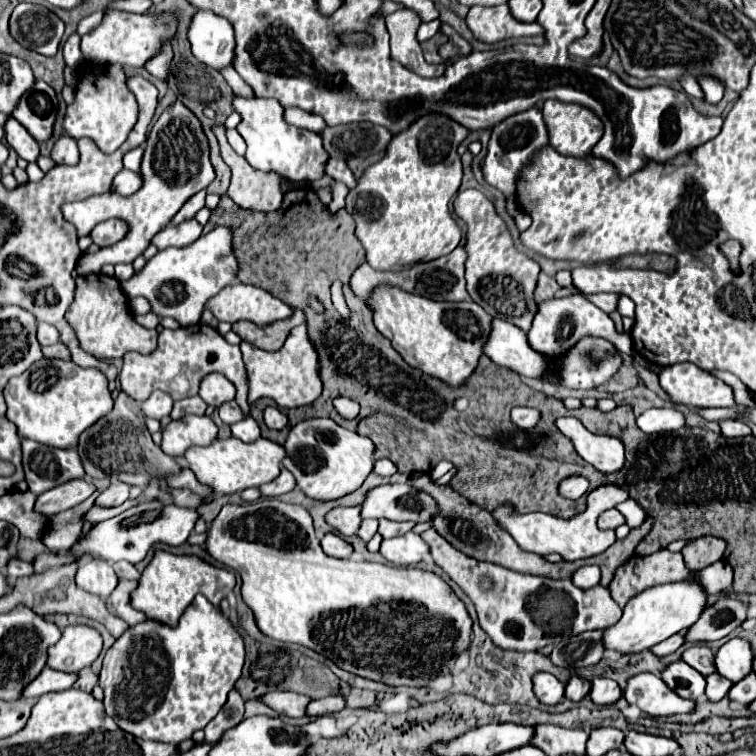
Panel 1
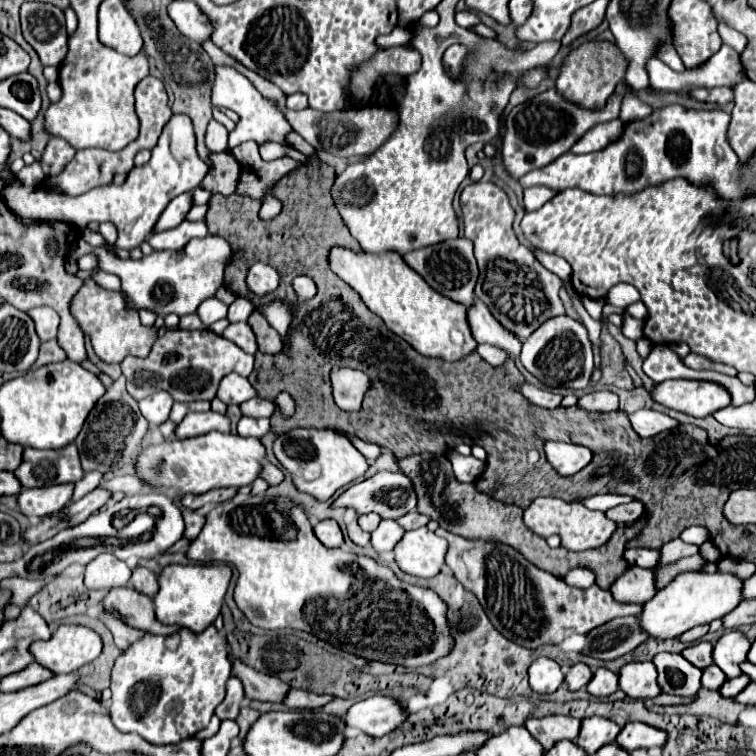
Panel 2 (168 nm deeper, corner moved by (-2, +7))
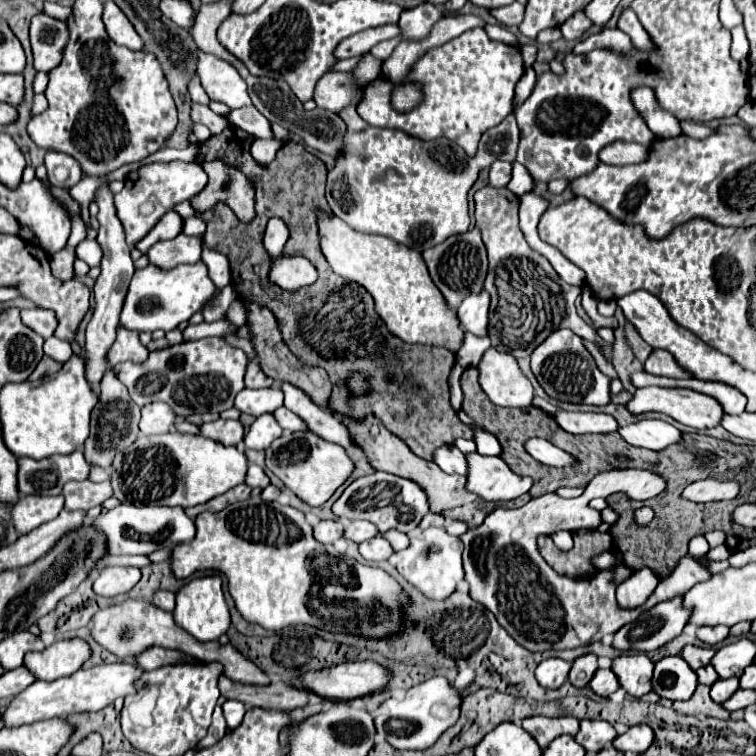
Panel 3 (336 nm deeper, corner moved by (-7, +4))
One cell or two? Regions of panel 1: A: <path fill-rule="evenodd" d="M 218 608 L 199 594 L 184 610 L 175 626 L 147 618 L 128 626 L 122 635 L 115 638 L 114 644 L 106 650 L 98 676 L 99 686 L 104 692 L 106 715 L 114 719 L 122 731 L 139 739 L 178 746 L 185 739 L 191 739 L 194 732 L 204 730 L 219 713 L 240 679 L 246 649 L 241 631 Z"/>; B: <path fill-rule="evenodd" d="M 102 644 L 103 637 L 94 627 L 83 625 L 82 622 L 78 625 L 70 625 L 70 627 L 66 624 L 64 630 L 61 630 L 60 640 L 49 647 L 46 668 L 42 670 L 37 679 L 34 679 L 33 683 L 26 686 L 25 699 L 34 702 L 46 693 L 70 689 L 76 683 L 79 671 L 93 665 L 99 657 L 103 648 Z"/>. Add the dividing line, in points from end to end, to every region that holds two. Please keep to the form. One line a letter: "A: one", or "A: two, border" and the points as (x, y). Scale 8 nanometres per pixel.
A: one
B: two, border (47, 666), (56, 670), (77, 673)

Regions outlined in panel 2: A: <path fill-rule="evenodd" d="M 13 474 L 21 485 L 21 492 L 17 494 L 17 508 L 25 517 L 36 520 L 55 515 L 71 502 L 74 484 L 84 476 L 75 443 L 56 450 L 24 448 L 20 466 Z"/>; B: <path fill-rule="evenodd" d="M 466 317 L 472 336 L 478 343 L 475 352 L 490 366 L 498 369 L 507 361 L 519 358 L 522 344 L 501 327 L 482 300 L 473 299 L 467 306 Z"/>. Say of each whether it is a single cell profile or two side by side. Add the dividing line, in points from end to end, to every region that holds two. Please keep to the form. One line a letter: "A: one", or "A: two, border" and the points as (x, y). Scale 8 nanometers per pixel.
A: two, border (73, 484), (71, 482), (57, 483), (21, 489)
B: two, border (478, 344), (488, 343), (497, 346), (511, 358)

